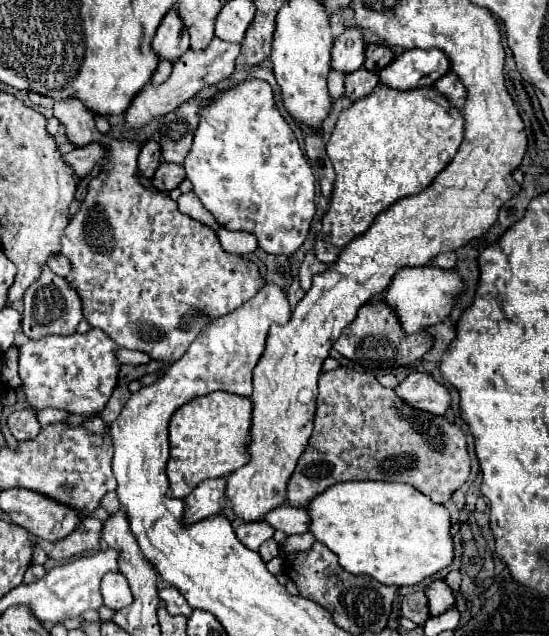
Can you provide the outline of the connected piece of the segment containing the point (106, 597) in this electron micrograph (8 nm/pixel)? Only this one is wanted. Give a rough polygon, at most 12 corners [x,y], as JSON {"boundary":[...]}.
{"boundary":[[107,574],[101,582],[103,604],[121,610],[133,602],[123,574]]}

